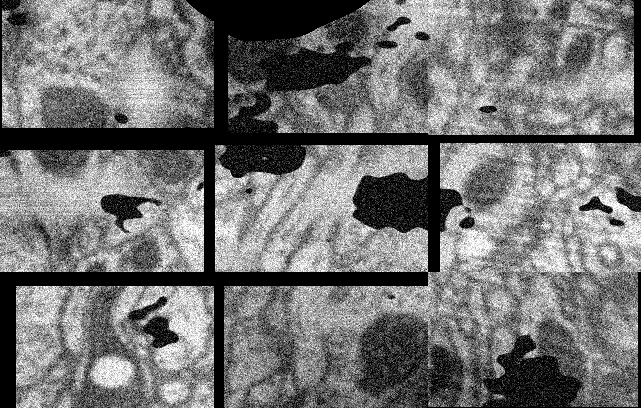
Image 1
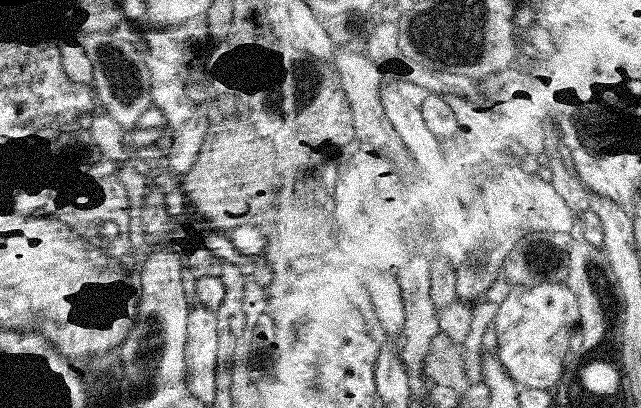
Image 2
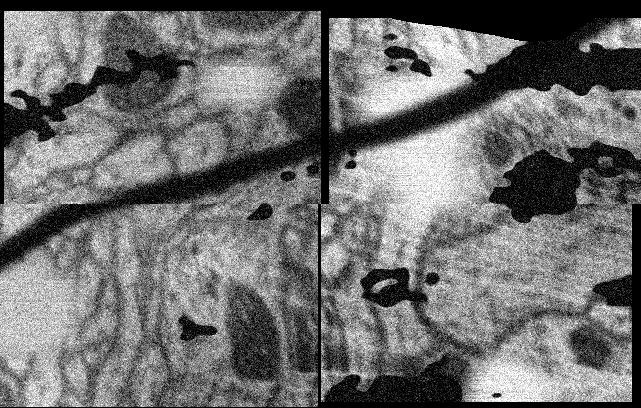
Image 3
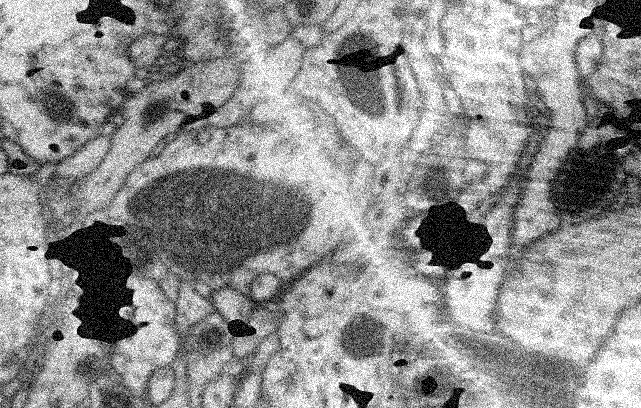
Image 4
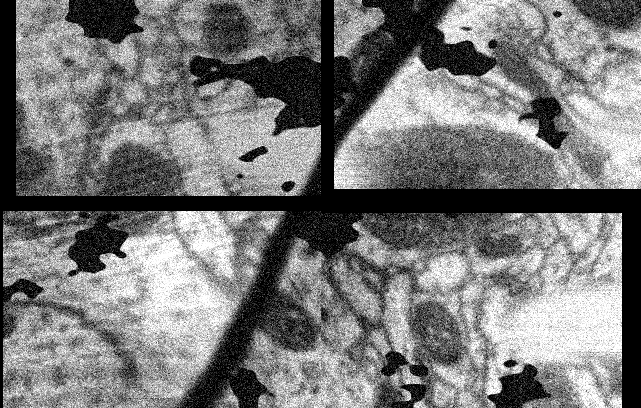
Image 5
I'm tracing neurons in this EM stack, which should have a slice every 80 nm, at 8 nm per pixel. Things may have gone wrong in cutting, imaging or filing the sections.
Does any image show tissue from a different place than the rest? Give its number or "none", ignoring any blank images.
none

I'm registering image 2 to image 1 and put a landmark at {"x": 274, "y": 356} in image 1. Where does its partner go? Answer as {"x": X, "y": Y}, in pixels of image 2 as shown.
{"x": 424, "y": 360}

